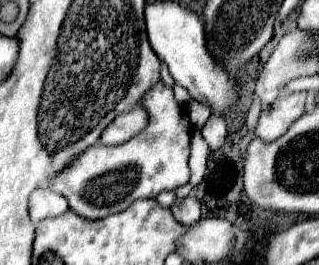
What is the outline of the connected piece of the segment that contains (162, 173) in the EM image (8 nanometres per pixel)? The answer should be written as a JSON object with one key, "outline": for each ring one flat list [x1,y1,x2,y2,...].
{"outline":[[158,83,154,85,144,97,142,105,146,107,150,115,148,127,132,137,130,141,114,147,100,147,100,153,80,153,80,157,74,157,74,161,62,169,62,173,56,173,54,179,50,179,50,189,56,193,62,193,70,209,84,217,84,219,104,219,112,213,122,213,126,211,136,199,146,199,146,197,156,197,160,191,174,191,176,187,182,187,190,179,190,169,188,169,188,157,190,157,190,137,192,137,192,125,188,123,186,109,174,99,174,93,170,87]]}

